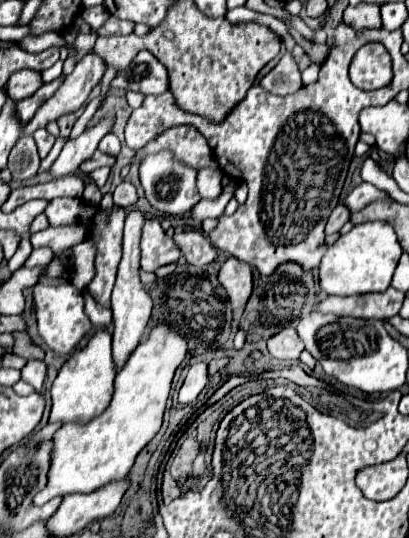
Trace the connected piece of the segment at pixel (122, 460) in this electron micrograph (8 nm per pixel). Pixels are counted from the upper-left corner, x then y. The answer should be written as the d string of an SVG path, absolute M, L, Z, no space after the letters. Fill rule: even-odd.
M164 324L154 326L148 340L140 342L126 366L116 374L114 394L108 408L86 426L64 424L54 434L48 482L46 488L34 496L34 504L40 506L54 496L66 496L72 492L94 492L110 482L124 480L134 466L138 452L162 426L172 376L184 356L186 340L180 334L170 332Z

